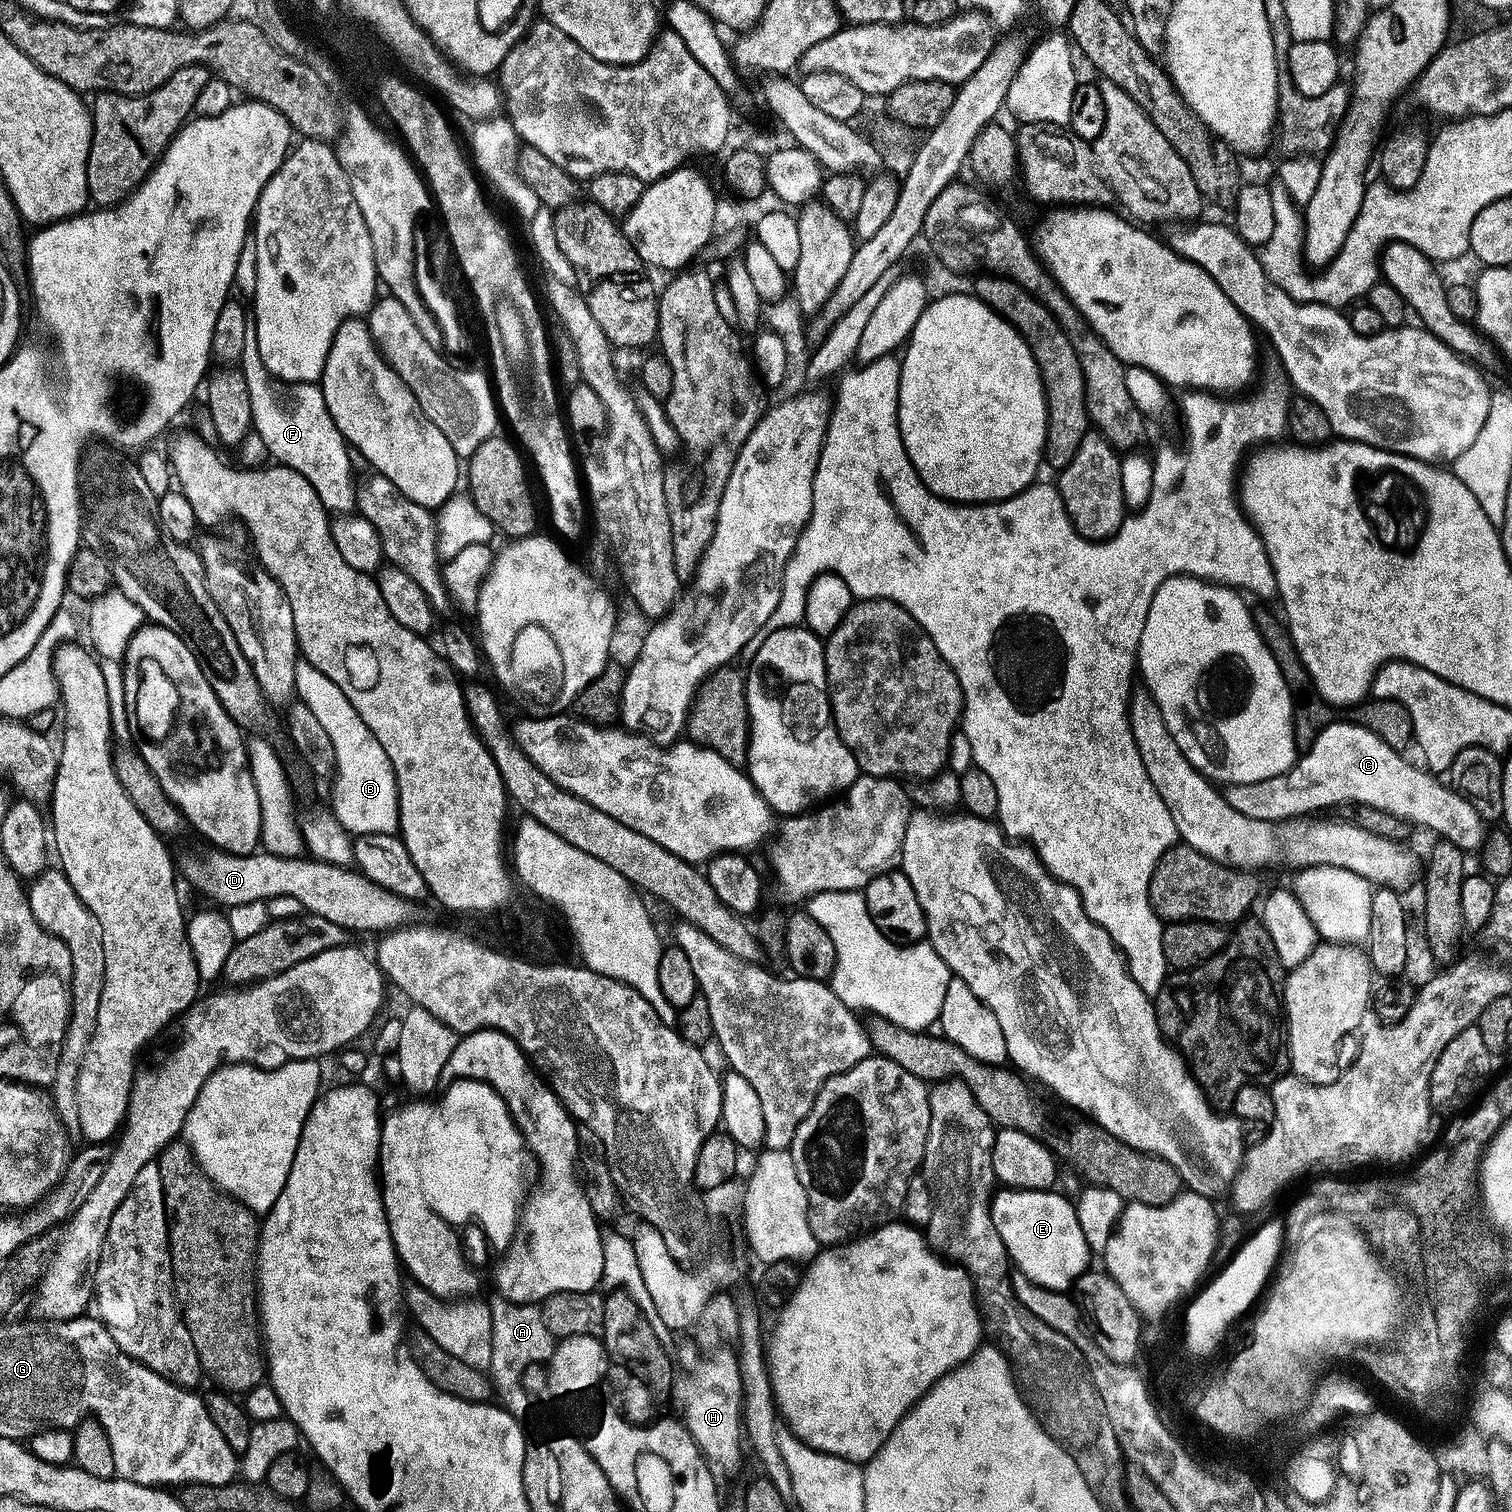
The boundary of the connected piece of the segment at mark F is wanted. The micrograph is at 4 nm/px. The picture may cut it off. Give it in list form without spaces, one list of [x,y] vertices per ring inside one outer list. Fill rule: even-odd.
[[[250,334],[246,338],[245,354],[242,361],[242,371],[246,378],[246,385],[250,390],[253,431],[262,438],[267,448],[269,457],[281,467],[294,469],[312,486],[322,501],[327,511],[334,516],[353,515],[359,504],[357,502],[357,487],[354,482],[352,470],[352,455],[350,446],[337,424],[330,417],[329,406],[326,405],[325,392],[319,383],[315,384],[288,384],[287,388],[282,387],[264,368],[262,356],[258,350],[258,338]],[[286,392],[292,395],[290,400],[286,399]]]

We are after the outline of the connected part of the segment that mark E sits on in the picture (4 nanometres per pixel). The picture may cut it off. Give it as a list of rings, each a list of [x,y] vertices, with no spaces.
[[[1000,1190],[992,1197],[992,1221],[1008,1251],[1008,1258],[1021,1275],[1035,1285],[1048,1291],[1069,1293],[1079,1283],[1081,1277],[1092,1267],[1094,1251],[1086,1242],[1079,1221],[1077,1205],[1066,1197],[1059,1196],[1056,1190],[1047,1192],[1022,1192],[1019,1190]]]

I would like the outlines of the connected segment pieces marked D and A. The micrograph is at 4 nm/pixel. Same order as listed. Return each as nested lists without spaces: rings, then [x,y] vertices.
[[[219,850],[207,851],[201,856],[186,857],[184,864],[182,860],[182,876],[202,895],[213,900],[216,903],[213,905],[224,910],[249,906],[250,903],[271,902],[280,896],[293,896],[303,906],[305,913],[326,918],[326,922],[342,926],[349,934],[387,934],[397,928],[411,928],[423,921],[420,919],[424,912],[417,901],[398,897],[380,888],[356,870],[321,864],[311,858],[287,860],[284,856],[271,854],[231,856],[230,853]]]
[[[497,1295],[495,1299],[496,1301],[491,1301],[490,1304],[494,1332],[490,1376],[504,1411],[511,1414],[514,1419],[523,1421],[524,1415],[534,1408],[531,1398],[526,1394],[526,1372],[535,1364],[548,1364],[555,1357],[558,1338],[550,1330],[550,1326],[546,1326],[546,1318],[537,1305],[515,1304],[502,1295]]]

